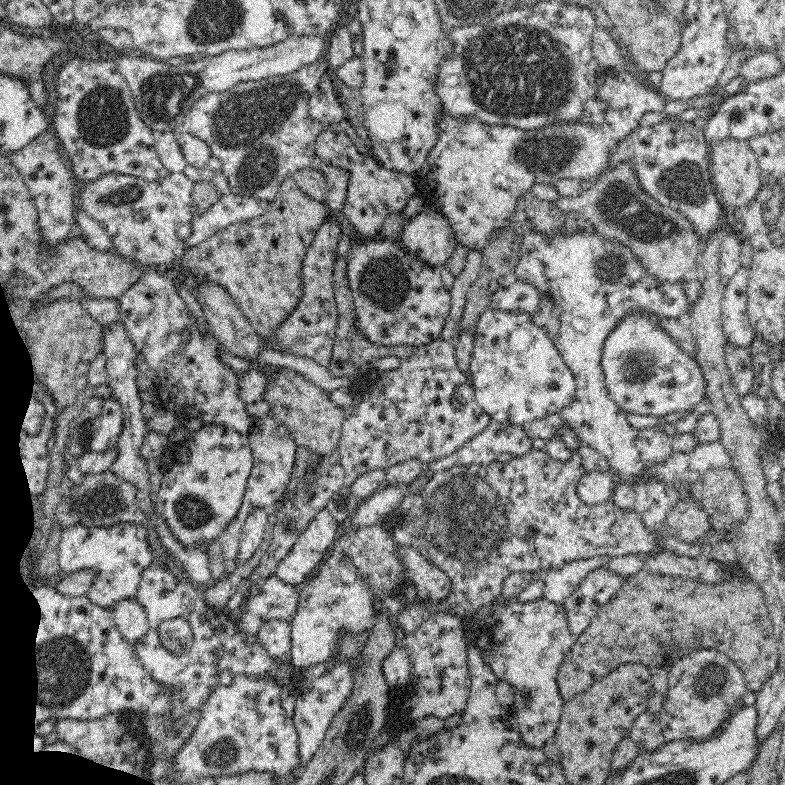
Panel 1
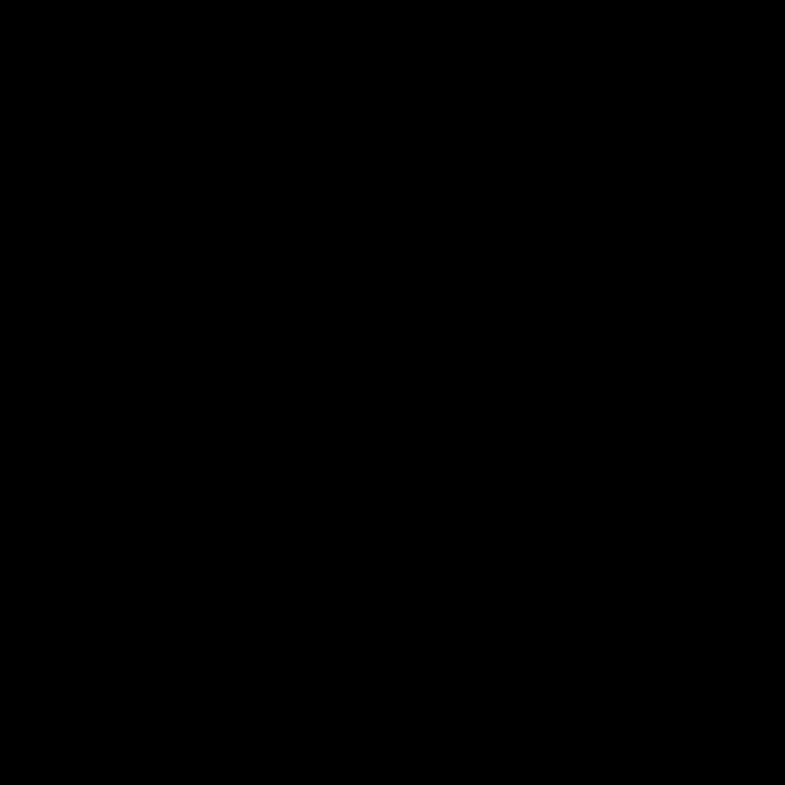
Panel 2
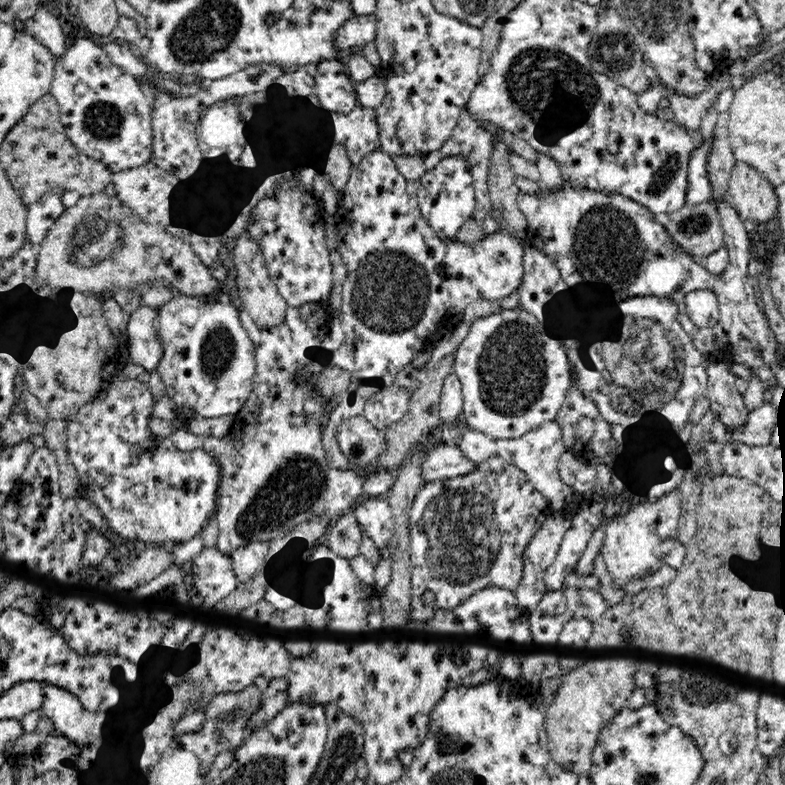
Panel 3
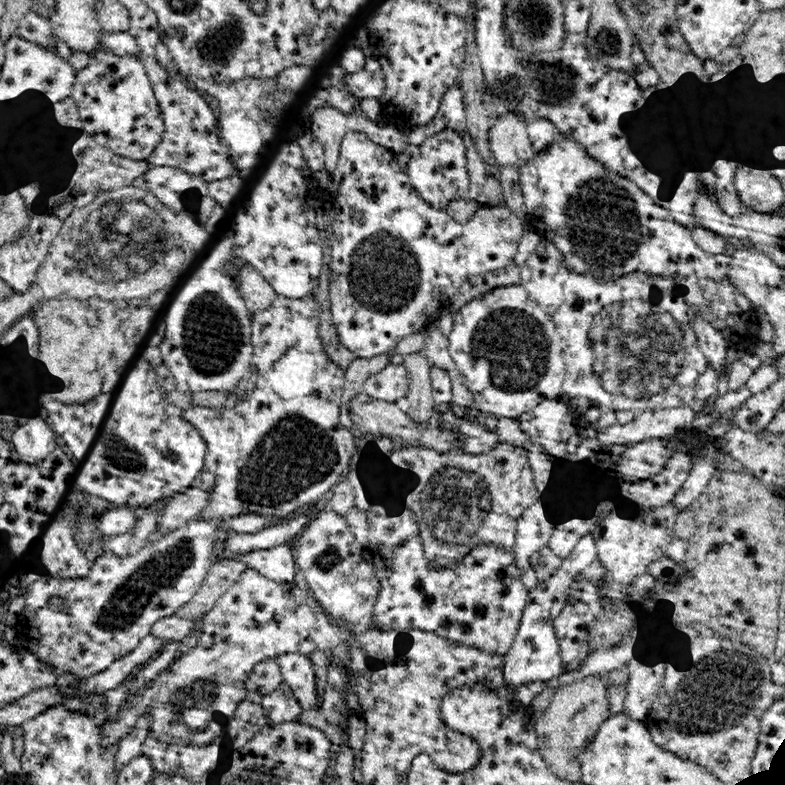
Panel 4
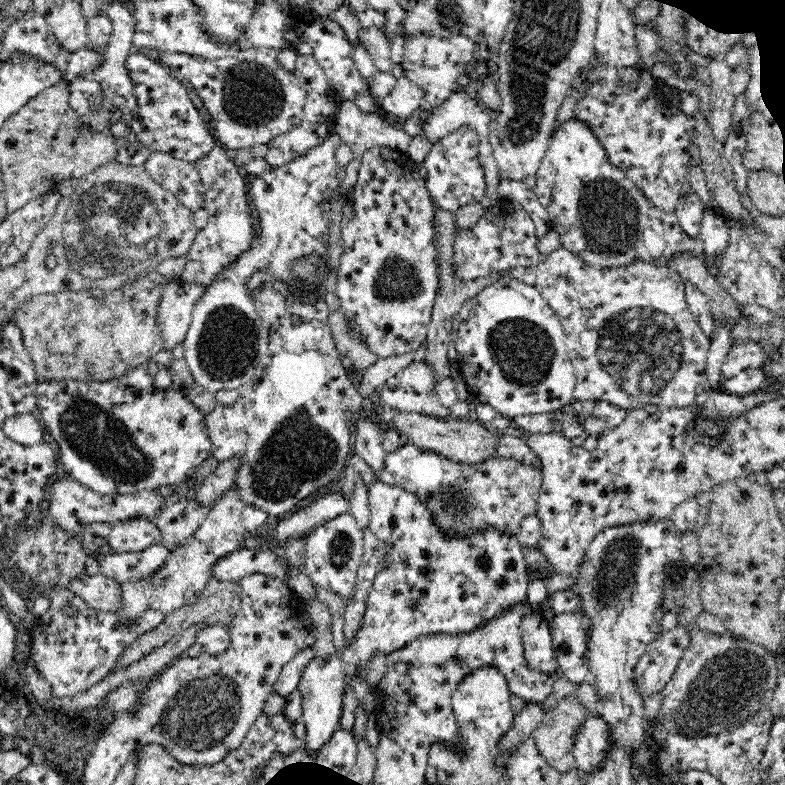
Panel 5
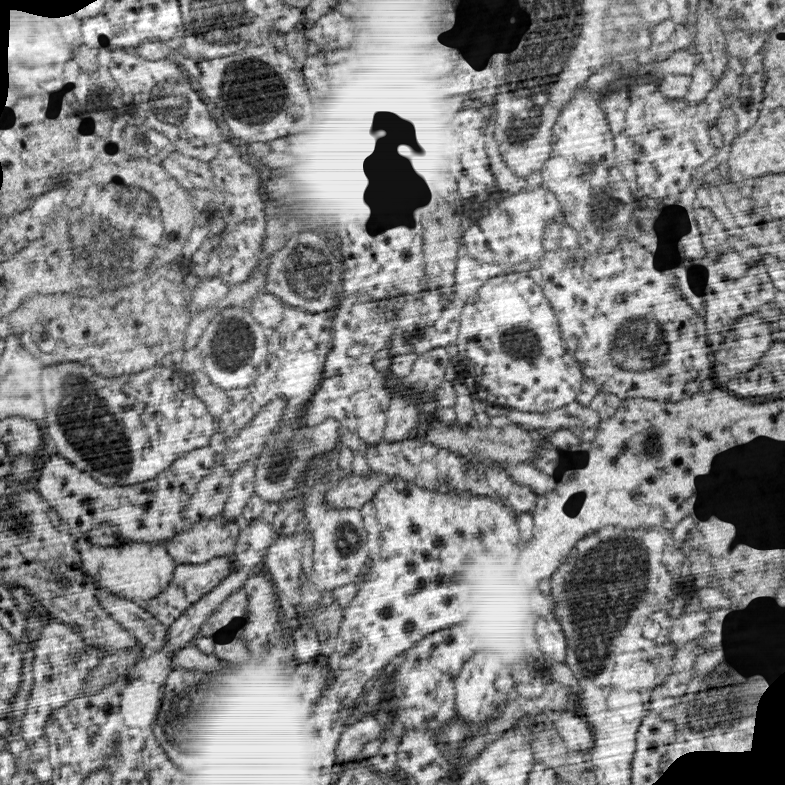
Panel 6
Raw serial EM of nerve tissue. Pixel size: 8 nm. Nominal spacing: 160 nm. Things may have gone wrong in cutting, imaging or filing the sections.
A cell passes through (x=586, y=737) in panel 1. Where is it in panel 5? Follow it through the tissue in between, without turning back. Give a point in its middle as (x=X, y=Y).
(x=554, y=738)

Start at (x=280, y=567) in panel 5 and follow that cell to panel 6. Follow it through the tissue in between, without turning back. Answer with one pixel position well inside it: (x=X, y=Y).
(x=190, y=583)

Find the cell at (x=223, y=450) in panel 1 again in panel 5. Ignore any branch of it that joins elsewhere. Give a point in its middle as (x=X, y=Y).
(x=130, y=435)

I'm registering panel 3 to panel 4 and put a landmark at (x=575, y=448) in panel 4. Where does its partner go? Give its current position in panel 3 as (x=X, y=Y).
(x=577, y=467)

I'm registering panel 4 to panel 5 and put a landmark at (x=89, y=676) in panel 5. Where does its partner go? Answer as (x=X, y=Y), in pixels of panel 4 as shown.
(x=79, y=669)

